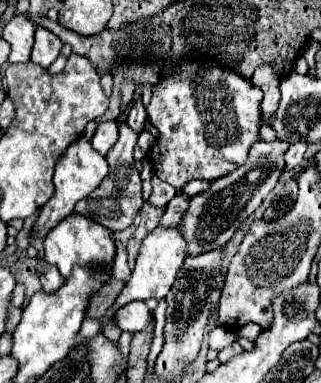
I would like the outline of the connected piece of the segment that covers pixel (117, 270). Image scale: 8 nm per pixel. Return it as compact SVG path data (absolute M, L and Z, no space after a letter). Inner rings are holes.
M115 240L116 257L112 268L112 277L118 280L128 281L131 276L131 269L127 262L127 252L124 245Z

